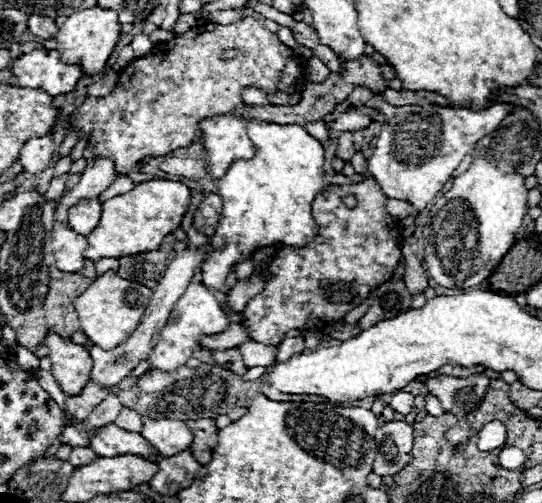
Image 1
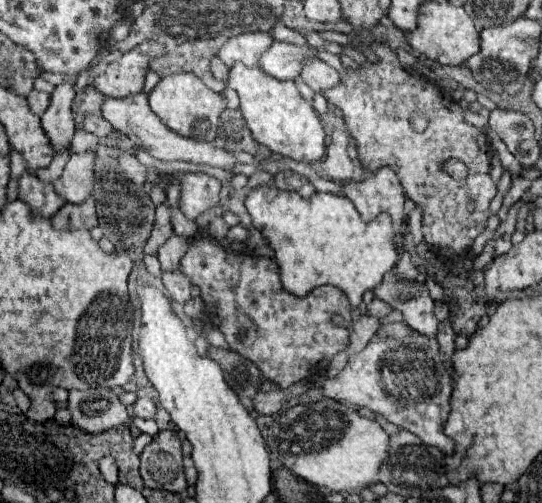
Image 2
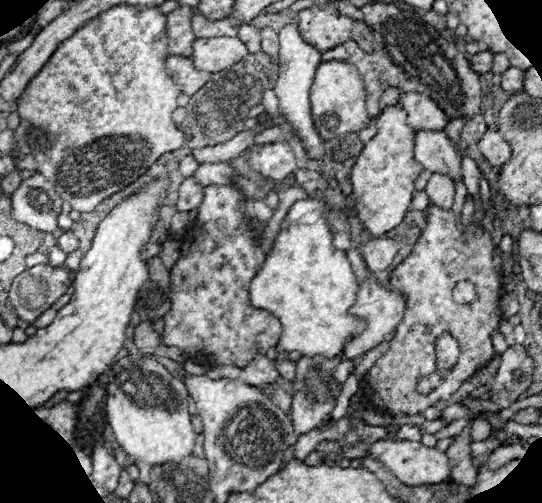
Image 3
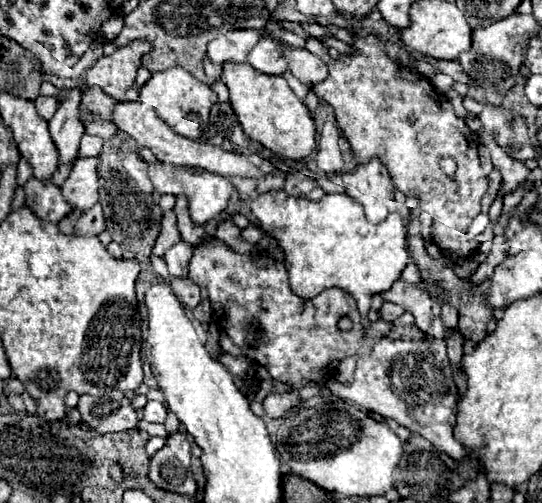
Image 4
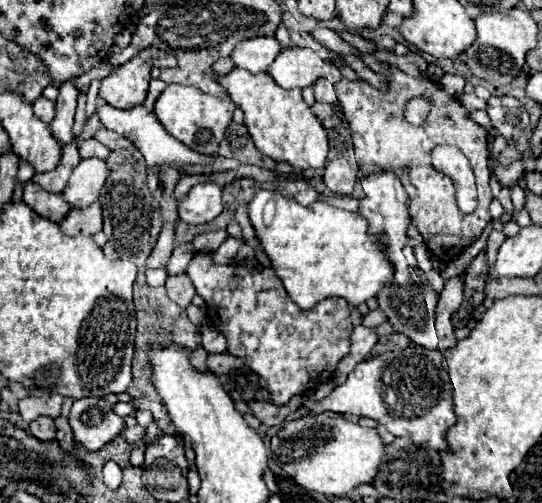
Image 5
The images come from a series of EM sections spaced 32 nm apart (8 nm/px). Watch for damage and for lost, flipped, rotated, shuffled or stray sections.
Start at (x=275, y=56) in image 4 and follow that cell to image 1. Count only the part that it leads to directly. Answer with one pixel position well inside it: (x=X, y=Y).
(x=84, y=218)

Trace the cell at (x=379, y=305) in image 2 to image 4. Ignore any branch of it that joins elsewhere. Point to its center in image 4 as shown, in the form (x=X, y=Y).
(x=390, y=312)

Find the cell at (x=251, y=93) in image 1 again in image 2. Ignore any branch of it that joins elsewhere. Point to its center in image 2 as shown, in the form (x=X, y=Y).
(x=415, y=220)

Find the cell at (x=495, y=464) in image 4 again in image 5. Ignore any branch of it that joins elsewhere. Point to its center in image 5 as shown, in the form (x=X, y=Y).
(x=509, y=380)

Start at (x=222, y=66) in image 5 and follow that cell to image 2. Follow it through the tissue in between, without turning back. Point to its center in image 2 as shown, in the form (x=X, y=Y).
(x=221, y=72)

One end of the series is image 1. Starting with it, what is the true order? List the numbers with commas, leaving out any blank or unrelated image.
1, 4, 2, 3, 5

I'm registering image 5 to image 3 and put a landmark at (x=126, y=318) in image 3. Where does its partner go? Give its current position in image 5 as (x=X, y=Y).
(x=241, y=416)

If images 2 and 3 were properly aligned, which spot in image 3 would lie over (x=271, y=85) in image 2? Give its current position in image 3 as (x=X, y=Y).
(x=405, y=152)

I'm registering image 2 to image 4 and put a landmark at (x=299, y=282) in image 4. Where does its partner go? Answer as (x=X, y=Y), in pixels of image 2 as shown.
(x=290, y=278)

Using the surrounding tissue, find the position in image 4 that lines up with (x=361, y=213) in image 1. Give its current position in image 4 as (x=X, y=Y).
(x=334, y=337)

